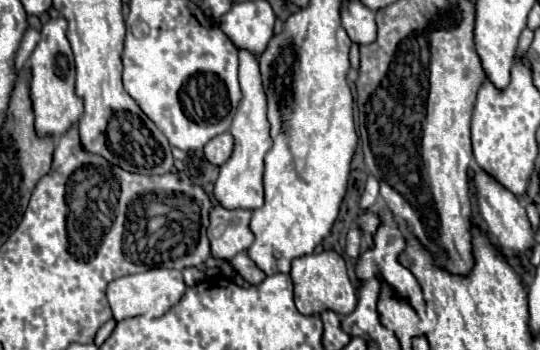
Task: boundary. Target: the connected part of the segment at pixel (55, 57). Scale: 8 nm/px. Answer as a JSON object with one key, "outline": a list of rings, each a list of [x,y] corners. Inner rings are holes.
{"outline":[[[63,16],[43,24],[41,40],[31,54],[31,76],[31,100],[37,134],[59,136],[67,132],[69,126],[83,114],[83,100],[75,96],[75,60],[67,40],[67,20]]]}

